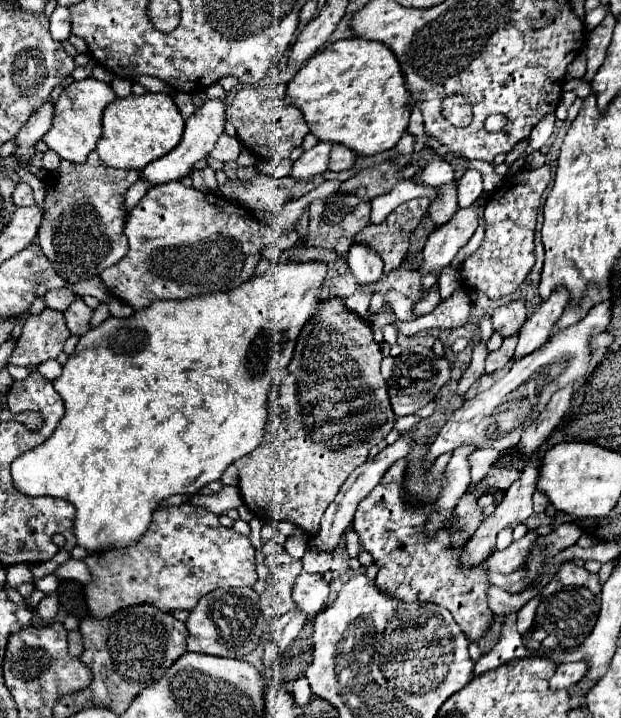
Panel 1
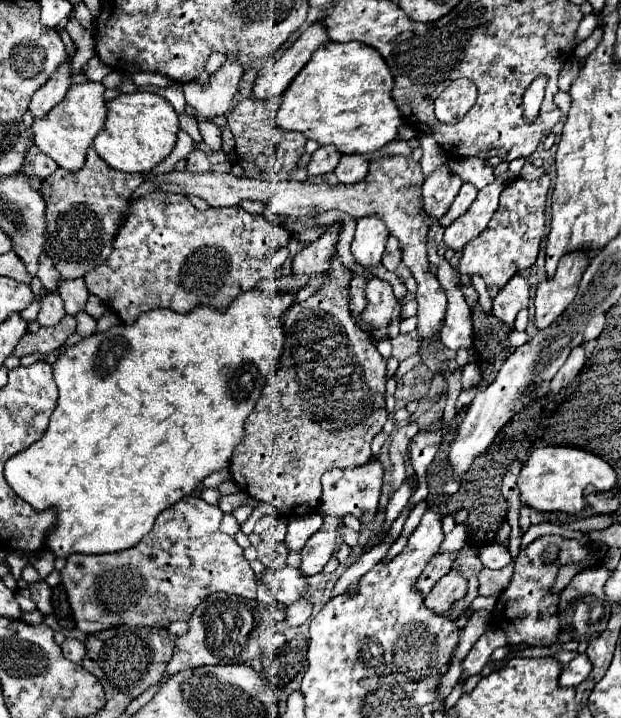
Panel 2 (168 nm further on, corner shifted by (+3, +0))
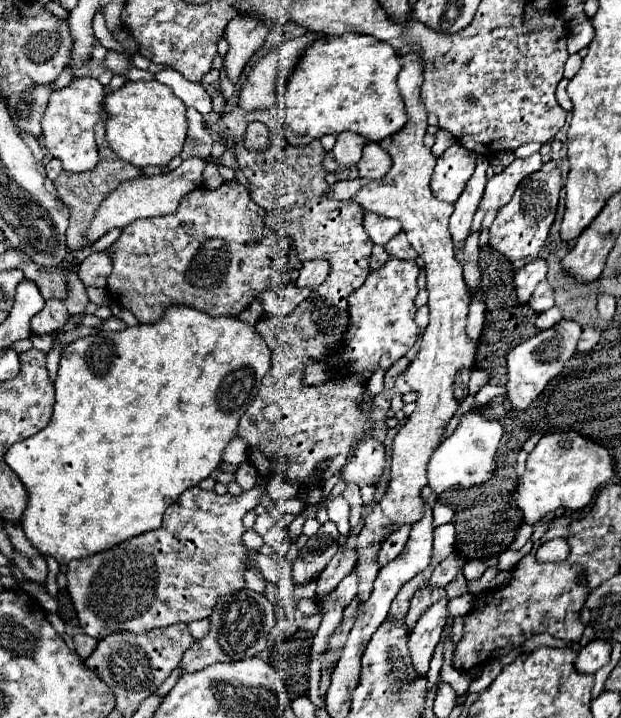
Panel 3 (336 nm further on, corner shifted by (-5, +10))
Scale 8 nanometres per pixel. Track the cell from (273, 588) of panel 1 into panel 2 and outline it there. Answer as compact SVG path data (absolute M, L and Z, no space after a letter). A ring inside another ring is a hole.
M261 541L257 545L257 559L261 559L267 569L285 567L287 565L287 555L289 555L289 549L287 549L285 541L281 541L281 543Z

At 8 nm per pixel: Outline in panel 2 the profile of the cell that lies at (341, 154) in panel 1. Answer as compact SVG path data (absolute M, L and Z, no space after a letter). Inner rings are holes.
M343 155L343 159L339 161L339 167L335 169L335 175L341 183L359 183L367 177L369 173L369 161L363 155Z

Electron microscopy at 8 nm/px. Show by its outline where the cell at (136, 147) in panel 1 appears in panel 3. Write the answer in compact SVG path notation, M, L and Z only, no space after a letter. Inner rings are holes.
M127 81L121 89L105 97L107 143L127 163L135 167L167 165L181 153L187 137L185 105L173 91L159 81Z

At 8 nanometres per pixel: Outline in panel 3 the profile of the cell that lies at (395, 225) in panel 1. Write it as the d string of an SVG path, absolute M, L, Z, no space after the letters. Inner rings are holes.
M397 233L387 245L385 245L385 251L391 255L391 257L397 257L397 259L405 259L405 261L415 261L417 259L417 253L415 249L409 245L405 233Z

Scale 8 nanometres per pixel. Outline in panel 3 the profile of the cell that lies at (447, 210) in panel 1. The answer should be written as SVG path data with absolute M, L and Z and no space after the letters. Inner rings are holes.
M453 143L445 153L437 159L433 177L431 177L431 189L433 195L439 201L455 203L461 191L465 189L469 177L475 169L475 153L469 149L463 149L463 145Z

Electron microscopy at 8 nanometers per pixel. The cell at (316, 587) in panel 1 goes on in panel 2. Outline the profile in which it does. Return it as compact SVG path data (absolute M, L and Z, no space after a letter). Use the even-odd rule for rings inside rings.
M289 565L281 569L271 569L271 571L265 569L263 579L267 587L271 589L273 597L283 605L291 605L307 597L307 579L299 577L299 571Z

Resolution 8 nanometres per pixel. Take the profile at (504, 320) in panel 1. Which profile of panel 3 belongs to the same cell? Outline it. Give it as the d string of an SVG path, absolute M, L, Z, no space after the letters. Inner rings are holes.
M535 259L525 263L515 275L513 275L513 283L515 283L515 293L519 303L527 303L529 297L533 295L535 287L545 279L547 273L547 263L543 259Z

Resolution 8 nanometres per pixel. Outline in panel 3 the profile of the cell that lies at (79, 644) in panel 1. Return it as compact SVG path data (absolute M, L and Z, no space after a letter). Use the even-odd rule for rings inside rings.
M75 635L75 637L73 637L73 643L75 643L77 653L79 653L83 659L89 657L89 655L95 651L95 647L97 647L97 639L95 639L95 637L89 637L89 635Z

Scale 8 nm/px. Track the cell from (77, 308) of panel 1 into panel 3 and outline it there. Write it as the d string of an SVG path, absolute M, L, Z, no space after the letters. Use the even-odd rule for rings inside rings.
M103 251L91 253L77 267L77 275L85 287L106 287L109 273L111 273L111 259Z

